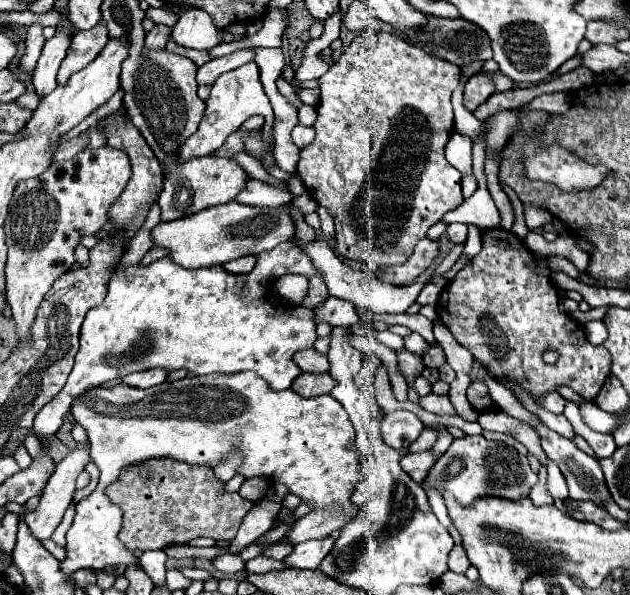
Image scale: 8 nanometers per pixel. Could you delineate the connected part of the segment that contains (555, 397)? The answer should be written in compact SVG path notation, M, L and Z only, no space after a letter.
M553 391L553 393L549 393L549 395L545 395L545 397L543 397L543 403L541 403L541 405L543 405L547 411L551 411L551 413L557 413L557 415L559 415L559 413L563 413L565 403L567 403L567 401L565 401L557 391Z

